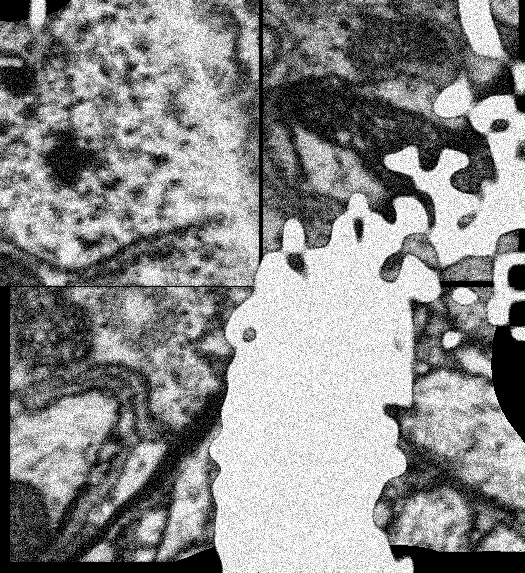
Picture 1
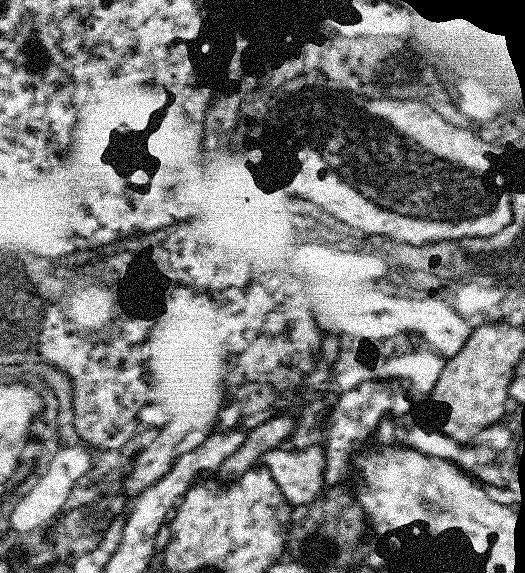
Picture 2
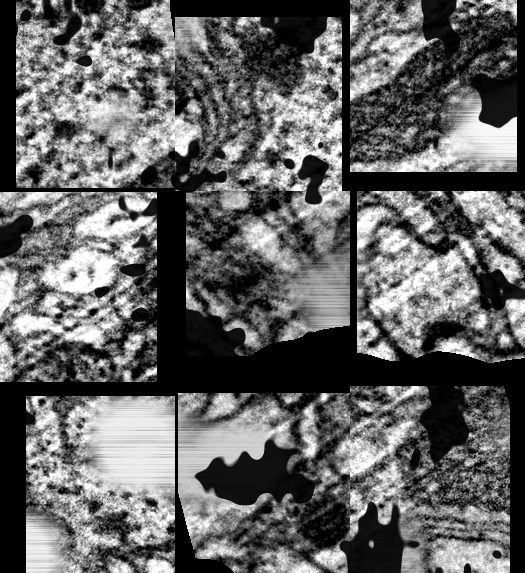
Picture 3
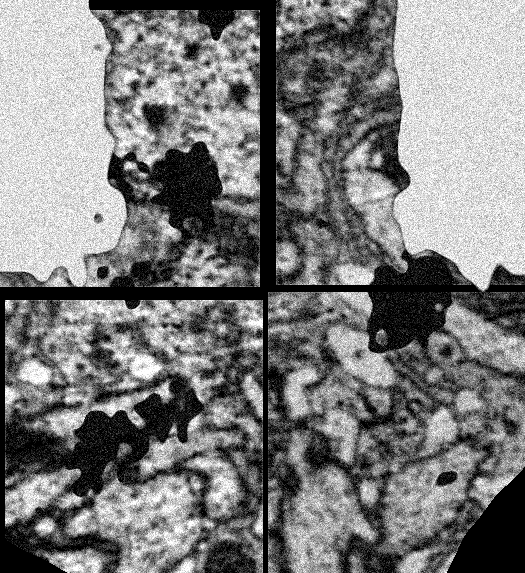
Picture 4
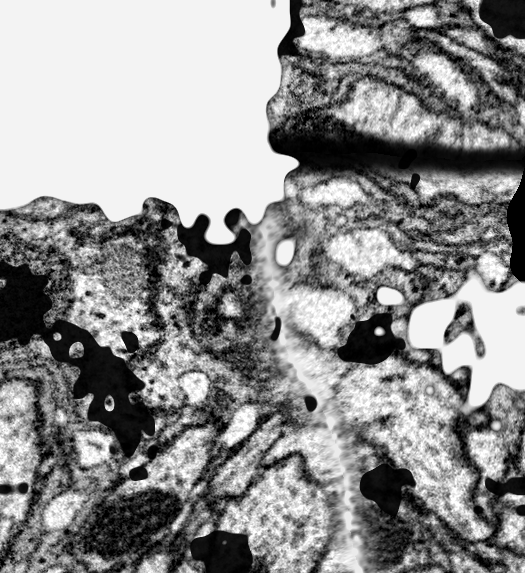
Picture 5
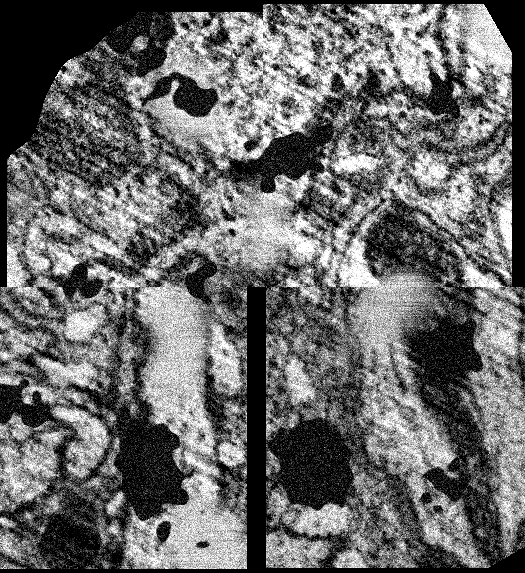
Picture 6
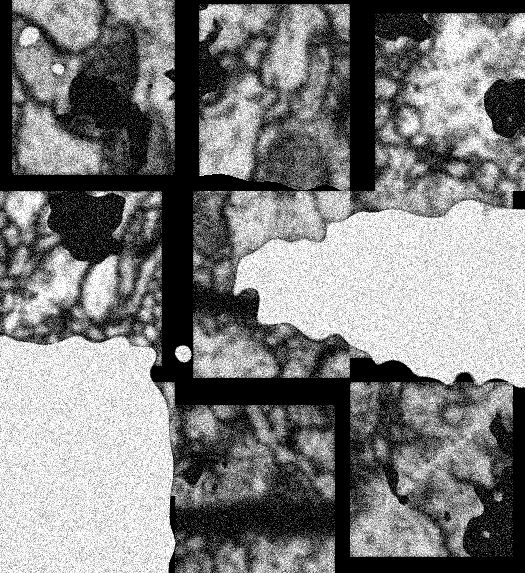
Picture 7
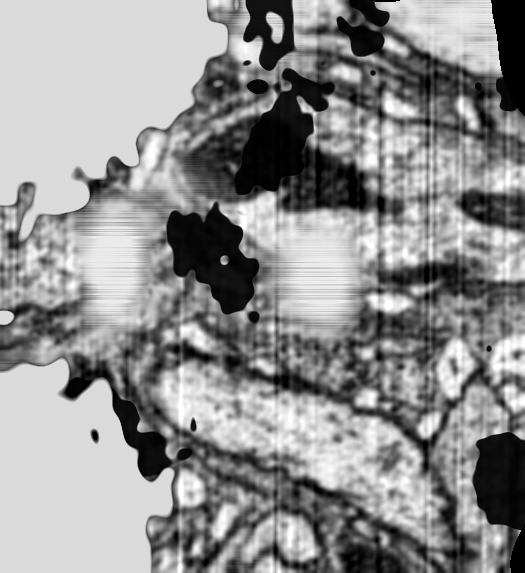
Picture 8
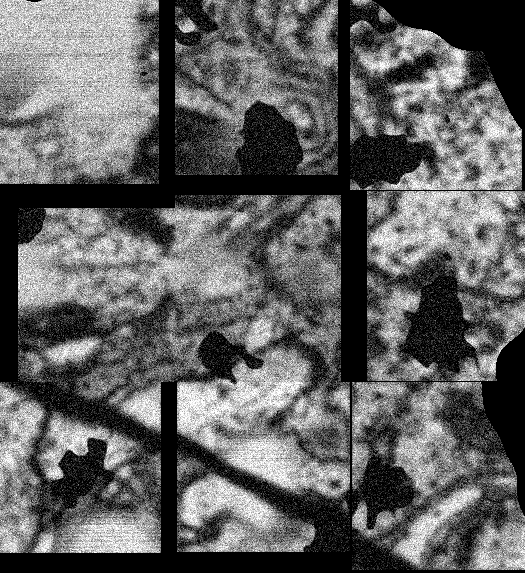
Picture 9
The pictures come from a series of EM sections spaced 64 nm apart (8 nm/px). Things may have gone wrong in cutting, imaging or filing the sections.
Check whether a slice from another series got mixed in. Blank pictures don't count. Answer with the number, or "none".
7

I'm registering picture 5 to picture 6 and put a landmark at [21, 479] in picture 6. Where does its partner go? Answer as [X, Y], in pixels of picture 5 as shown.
[301, 531]

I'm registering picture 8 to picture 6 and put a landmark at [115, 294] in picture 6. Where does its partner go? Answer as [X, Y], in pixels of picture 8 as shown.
[171, 441]

